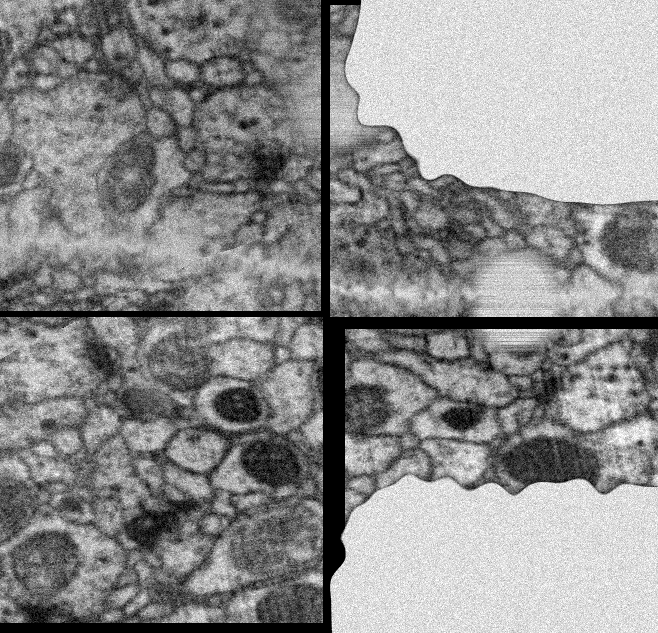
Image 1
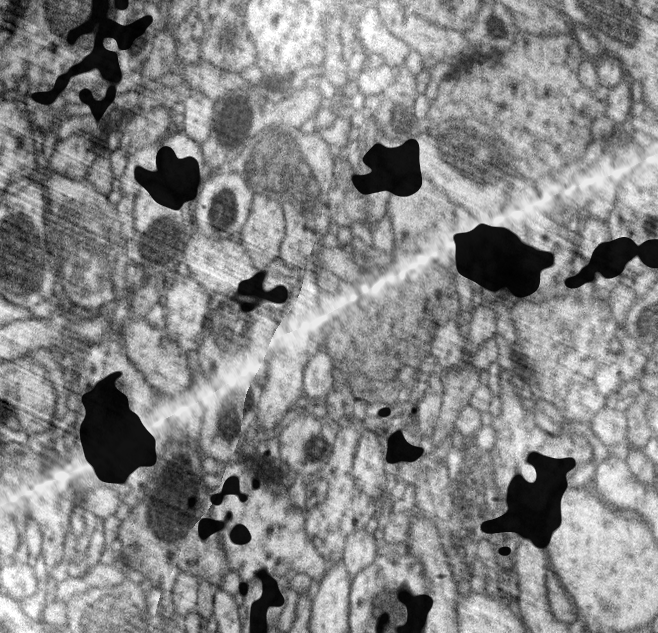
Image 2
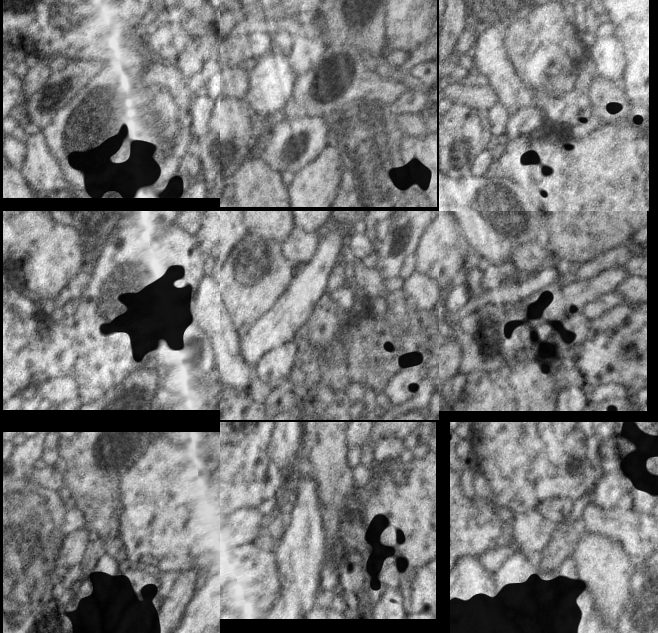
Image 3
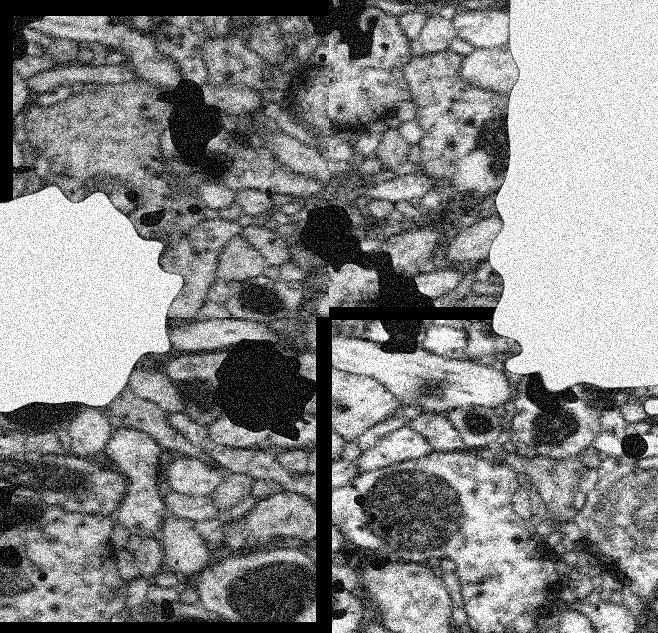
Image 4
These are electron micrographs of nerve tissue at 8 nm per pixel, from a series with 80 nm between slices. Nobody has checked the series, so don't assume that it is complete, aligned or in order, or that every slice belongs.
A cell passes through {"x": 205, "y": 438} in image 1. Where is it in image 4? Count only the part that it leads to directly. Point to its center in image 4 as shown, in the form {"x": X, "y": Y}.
{"x": 139, "y": 454}

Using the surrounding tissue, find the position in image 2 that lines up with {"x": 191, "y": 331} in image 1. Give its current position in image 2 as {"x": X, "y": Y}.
{"x": 299, "y": 178}

